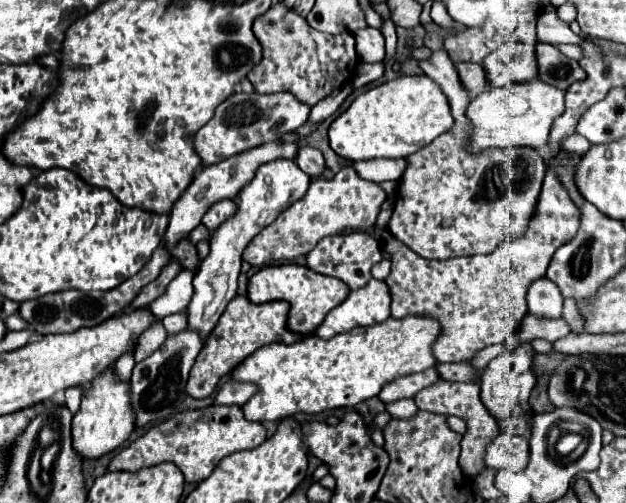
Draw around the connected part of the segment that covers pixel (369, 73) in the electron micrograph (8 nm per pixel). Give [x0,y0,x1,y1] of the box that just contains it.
[353,61,385,89]

